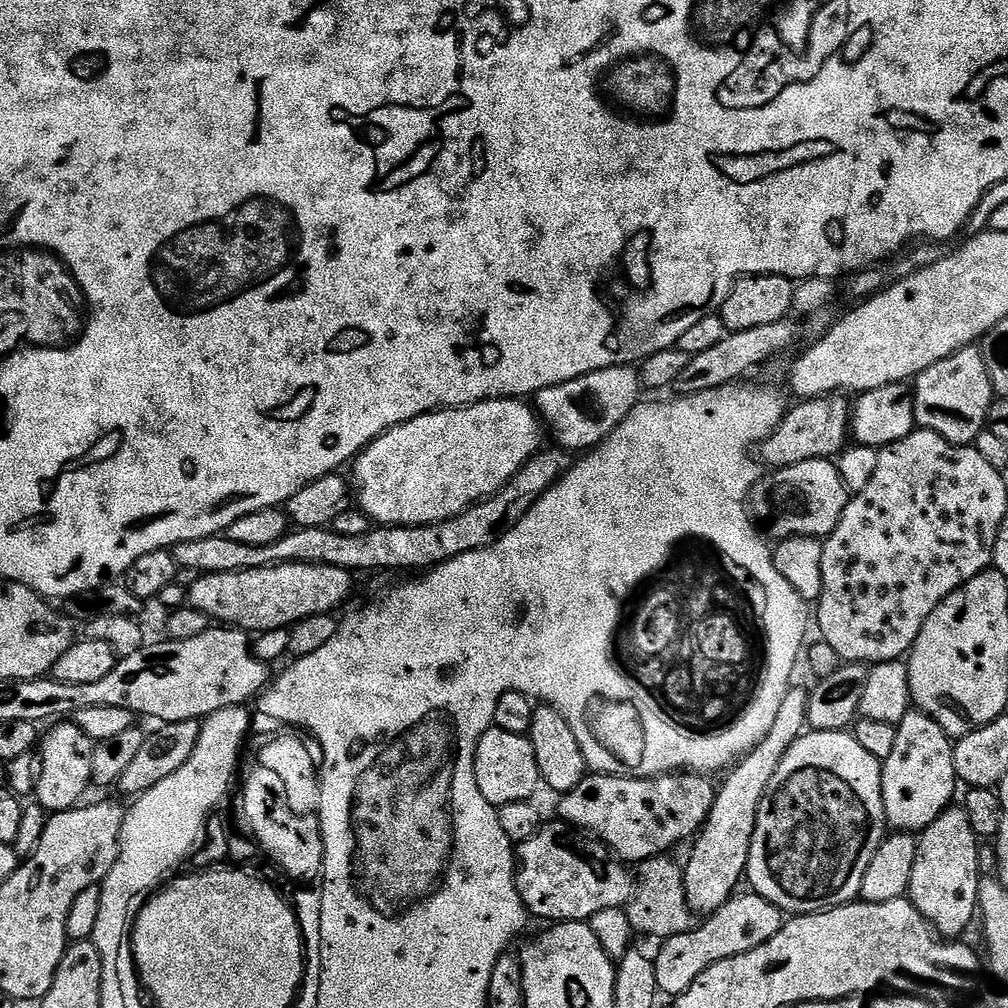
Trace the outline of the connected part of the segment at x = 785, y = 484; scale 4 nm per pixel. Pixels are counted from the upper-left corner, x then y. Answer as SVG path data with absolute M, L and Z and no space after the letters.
M828 458L807 460L789 468L769 471L761 475L748 493L753 521L769 537L776 536L777 541L795 536L827 538L838 526L849 499L850 493L842 482L840 472Z

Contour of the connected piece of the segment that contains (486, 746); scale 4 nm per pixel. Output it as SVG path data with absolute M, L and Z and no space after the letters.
M495 726L487 728L476 747L476 761L474 762L474 774L478 778L478 790L486 797L497 810L510 802L522 802L532 800L535 792L542 788L540 771L538 770L538 758L534 758L534 746L527 735L519 736L510 734L506 730Z

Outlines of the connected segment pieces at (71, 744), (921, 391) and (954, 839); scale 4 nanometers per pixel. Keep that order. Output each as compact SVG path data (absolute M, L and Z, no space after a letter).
M56 722L49 728L52 729L43 733L38 744L42 758L42 778L38 778L34 800L49 813L64 812L67 808L77 807L85 799L84 791L92 784L94 741L75 722Z
M973 346L958 350L950 358L927 368L925 372L915 377L914 391L916 394L916 423L920 428L930 430L957 446L975 445L978 434L985 431L988 411L994 399L994 389L986 370L984 353L979 347Z
M960 806L946 809L918 836L914 874L910 874L907 899L945 938L960 938L970 921L978 916L982 883L979 856L982 848L976 843L977 834Z

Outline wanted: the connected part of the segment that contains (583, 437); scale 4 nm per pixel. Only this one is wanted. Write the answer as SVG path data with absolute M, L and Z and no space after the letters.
M635 367L603 368L537 392L534 407L559 447L584 454L605 440L634 411L642 400L640 392L640 373Z

